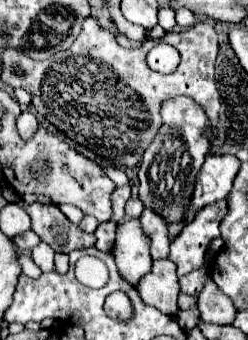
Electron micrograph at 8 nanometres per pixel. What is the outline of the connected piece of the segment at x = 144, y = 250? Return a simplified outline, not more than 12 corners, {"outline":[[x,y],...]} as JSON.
{"outline":[[140,219],[118,223],[112,255],[130,285],[150,271]]}

